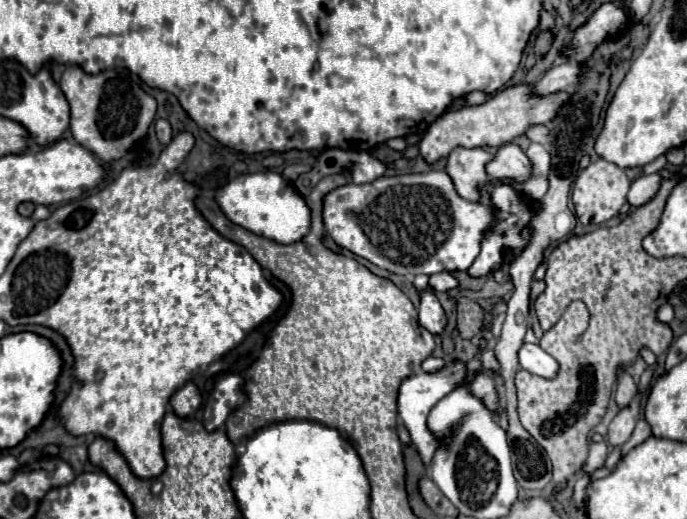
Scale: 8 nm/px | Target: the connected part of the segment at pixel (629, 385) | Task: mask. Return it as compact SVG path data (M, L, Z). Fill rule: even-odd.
M619 366L617 370L617 392L615 392L615 400L617 404L623 408L631 402L631 398L635 396L635 390L637 390L637 384L633 382L633 378L627 374L625 366Z

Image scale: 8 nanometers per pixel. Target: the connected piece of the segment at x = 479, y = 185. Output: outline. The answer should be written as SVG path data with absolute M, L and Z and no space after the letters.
M455 148L447 158L447 174L453 178L459 196L477 202L483 194L483 184L487 182L485 166L491 162L493 154L483 148Z

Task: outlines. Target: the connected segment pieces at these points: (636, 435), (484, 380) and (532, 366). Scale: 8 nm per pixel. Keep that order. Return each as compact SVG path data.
M641 418L641 420L637 422L637 426L635 426L635 430L633 430L633 434L631 434L631 438L621 446L623 454L627 454L627 452L629 452L631 448L635 448L637 444L645 442L649 436L651 436L651 426Z
M487 370L479 372L477 378L471 382L471 392L479 398L483 398L483 402L487 406L491 406L491 410L499 412L503 410L499 404L497 404L497 378L493 378Z
M523 344L519 350L519 364L527 372L541 376L541 378L555 378L559 372L559 364L553 356L549 356L541 346L537 344Z

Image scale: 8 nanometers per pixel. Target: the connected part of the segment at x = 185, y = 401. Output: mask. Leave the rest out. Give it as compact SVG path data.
M187 382L181 390L175 392L175 396L171 398L171 408L175 410L175 414L179 418L187 418L191 416L197 408L201 406L201 394L199 388L193 382Z

